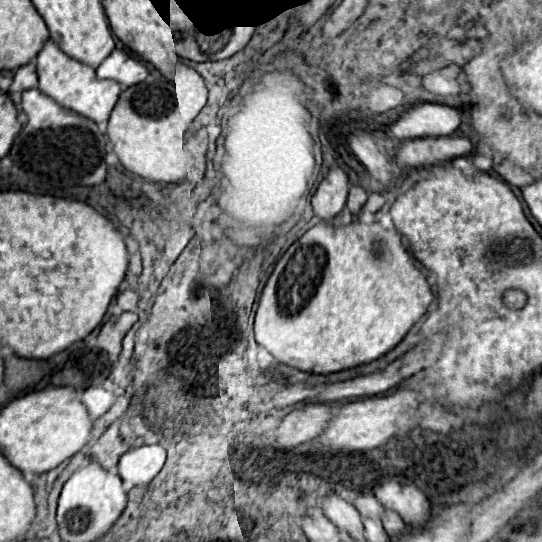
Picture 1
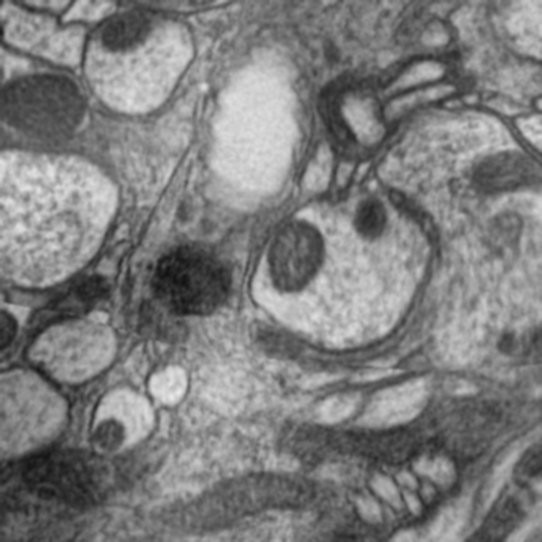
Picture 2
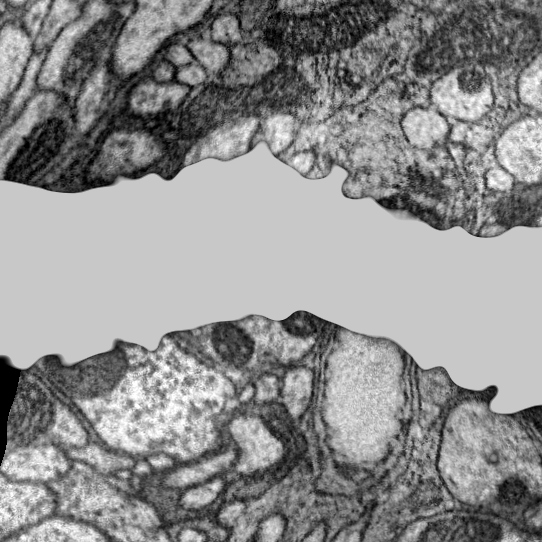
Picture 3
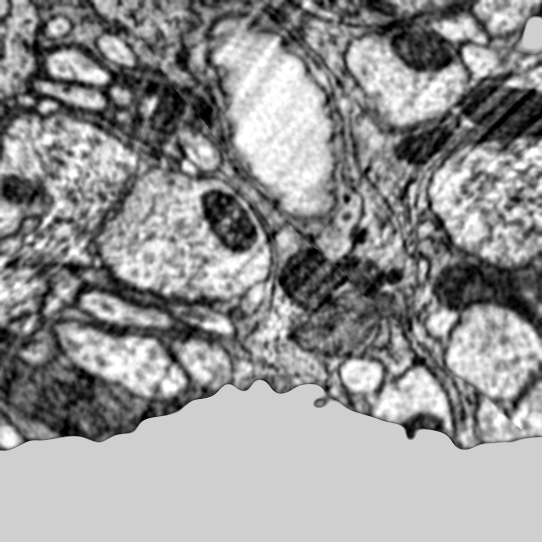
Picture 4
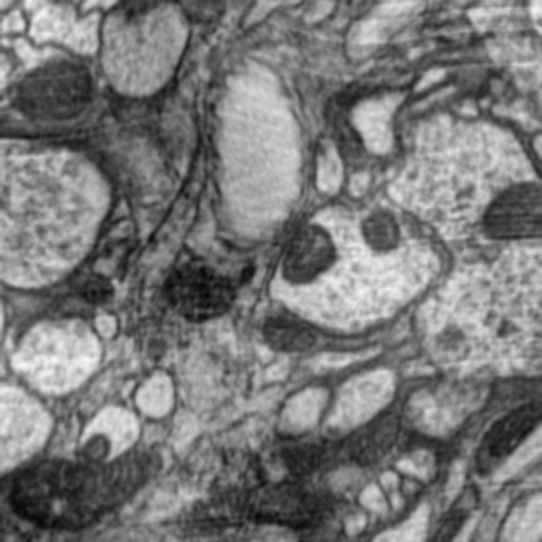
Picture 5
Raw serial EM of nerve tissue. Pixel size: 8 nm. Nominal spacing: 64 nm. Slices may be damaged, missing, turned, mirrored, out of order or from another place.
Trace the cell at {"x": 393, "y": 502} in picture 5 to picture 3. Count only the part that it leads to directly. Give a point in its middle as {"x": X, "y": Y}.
{"x": 180, "y": 56}

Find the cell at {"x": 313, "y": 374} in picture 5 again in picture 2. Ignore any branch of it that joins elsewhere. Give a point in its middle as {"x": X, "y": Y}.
{"x": 371, "y": 375}

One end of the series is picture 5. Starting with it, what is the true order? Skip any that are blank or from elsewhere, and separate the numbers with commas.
5, 3, 2, 1, 4

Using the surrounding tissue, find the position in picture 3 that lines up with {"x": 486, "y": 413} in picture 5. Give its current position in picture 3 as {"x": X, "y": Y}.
{"x": 70, "y": 161}

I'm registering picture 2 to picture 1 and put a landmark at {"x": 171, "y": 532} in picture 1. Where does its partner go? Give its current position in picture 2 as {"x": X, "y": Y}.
{"x": 204, "y": 463}

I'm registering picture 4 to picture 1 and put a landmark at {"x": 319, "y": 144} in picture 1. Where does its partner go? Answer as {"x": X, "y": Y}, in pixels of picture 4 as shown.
{"x": 220, "y": 116}

